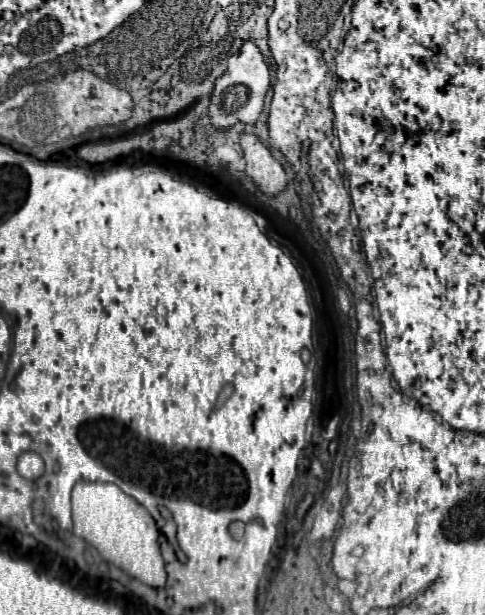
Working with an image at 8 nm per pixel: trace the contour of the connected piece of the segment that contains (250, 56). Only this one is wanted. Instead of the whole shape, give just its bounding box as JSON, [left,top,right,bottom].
[208,42,270,132]

